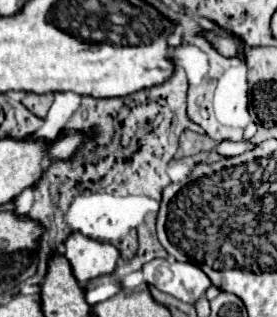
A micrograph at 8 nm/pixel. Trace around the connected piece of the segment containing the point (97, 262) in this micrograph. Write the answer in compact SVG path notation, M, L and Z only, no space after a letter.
M71 232L65 240L65 258L69 260L77 282L85 286L87 280L115 270L119 250L109 242L99 242L83 236L81 232Z

